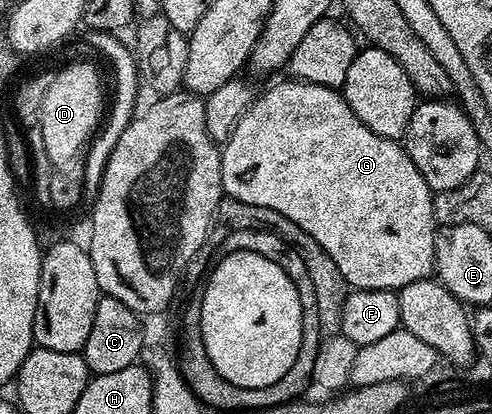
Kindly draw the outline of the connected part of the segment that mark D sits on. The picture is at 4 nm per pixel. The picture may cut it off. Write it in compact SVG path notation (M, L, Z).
M68 64L60 73L55 73L52 76L50 90L46 90L46 98L42 98L42 110L40 111L42 142L46 142L46 154L50 158L52 165L67 165L85 151L86 145L93 139L94 133L101 123L100 107L103 106L104 108L105 104L106 96L104 100L104 88L100 85L100 72L94 65Z

